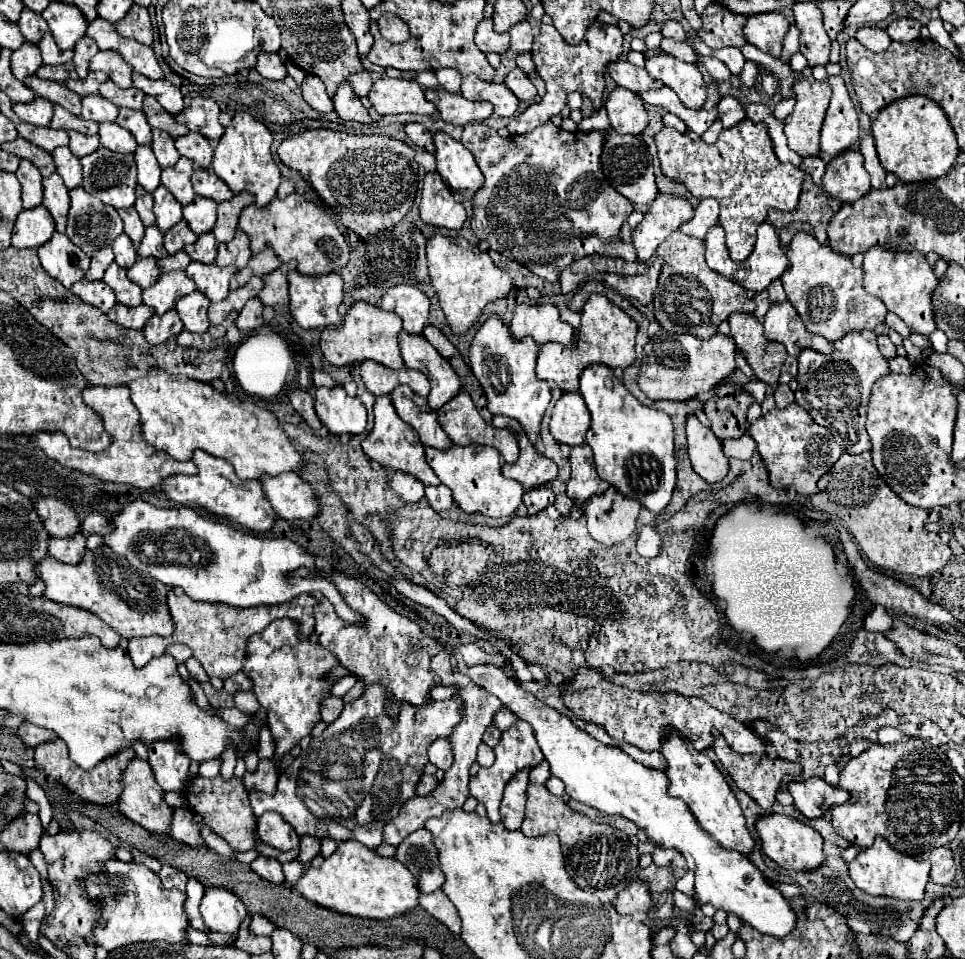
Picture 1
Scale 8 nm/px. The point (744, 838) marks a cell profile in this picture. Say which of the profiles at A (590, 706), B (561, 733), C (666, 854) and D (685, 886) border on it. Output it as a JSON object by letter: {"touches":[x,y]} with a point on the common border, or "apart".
{"A":{"touches":[681,737]},"B":{"touches":[697,820]},"C":"apart","D":"apart"}

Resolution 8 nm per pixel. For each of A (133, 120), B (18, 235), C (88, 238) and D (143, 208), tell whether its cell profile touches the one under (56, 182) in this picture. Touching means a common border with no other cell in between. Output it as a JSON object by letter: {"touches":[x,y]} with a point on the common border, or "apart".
{"A":"apart","B":{"touches":[50,214]},"C":{"touches":[68,211]},"D":"apart"}

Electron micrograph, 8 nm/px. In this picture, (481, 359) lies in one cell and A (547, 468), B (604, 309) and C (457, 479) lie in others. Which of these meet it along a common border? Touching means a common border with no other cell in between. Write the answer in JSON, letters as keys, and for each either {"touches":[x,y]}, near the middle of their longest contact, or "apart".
{"A":{"touches":[519,423]},"B":{"touches":[535,370]},"C":"apart"}

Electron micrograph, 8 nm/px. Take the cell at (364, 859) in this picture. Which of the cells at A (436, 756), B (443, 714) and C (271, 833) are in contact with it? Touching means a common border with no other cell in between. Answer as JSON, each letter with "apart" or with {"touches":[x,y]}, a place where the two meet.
{"A":"apart","B":{"touches":[357,841]},"C":"apart"}

